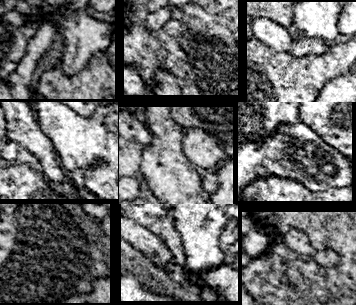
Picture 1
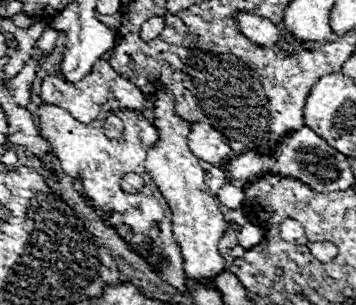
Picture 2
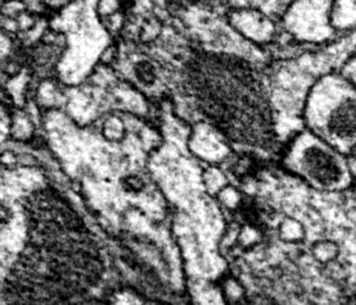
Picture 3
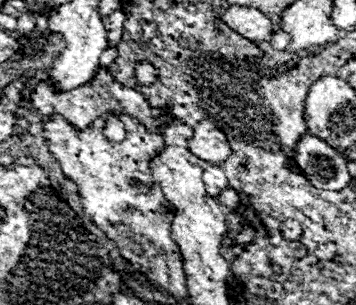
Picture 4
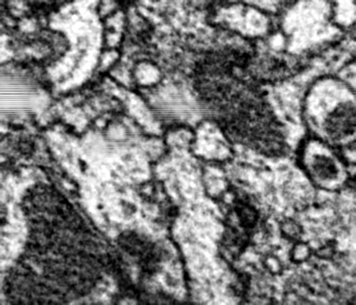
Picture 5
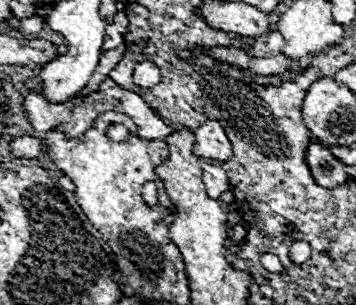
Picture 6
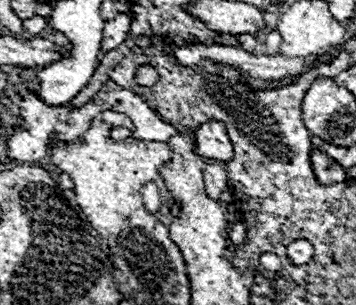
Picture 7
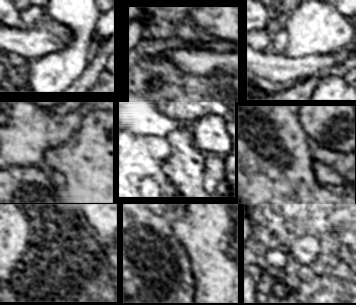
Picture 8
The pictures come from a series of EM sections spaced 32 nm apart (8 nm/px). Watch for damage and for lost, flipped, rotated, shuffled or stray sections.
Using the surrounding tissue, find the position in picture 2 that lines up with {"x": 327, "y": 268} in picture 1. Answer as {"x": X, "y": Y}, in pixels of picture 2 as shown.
{"x": 323, "y": 260}

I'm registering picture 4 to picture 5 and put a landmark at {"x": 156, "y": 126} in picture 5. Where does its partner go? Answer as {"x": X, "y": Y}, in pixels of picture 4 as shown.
{"x": 156, "y": 126}

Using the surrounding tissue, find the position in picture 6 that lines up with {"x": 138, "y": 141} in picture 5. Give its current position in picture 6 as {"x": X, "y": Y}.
{"x": 138, "y": 141}

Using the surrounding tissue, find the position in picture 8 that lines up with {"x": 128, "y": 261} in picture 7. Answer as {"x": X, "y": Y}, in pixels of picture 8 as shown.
{"x": 132, "y": 258}

